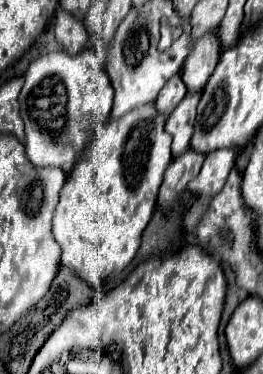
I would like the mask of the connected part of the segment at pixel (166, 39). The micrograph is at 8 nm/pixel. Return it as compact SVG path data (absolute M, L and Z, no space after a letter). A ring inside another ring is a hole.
M163 26L161 28L161 40L159 40L159 50L167 50L171 44L173 44L173 40L175 40L175 36L179 36L179 26L177 28L171 28L171 26Z

